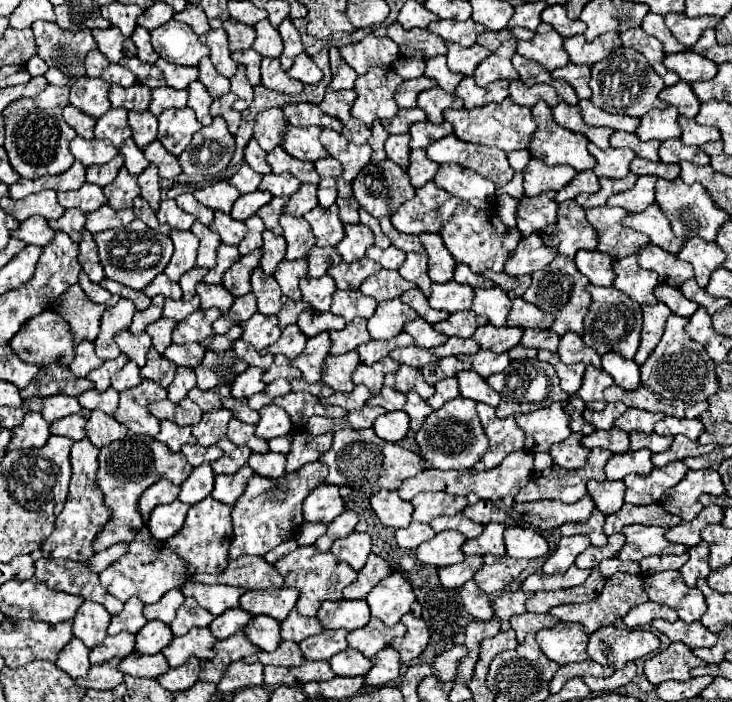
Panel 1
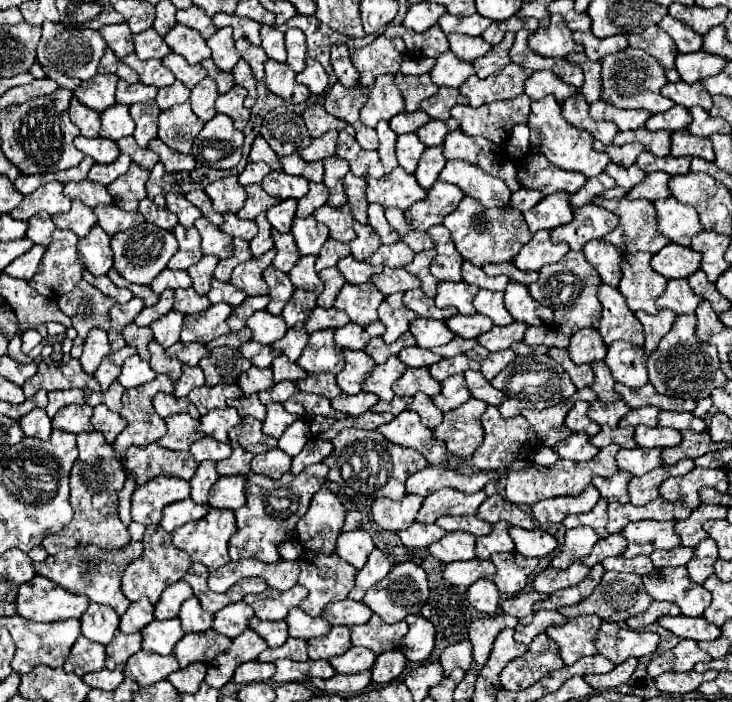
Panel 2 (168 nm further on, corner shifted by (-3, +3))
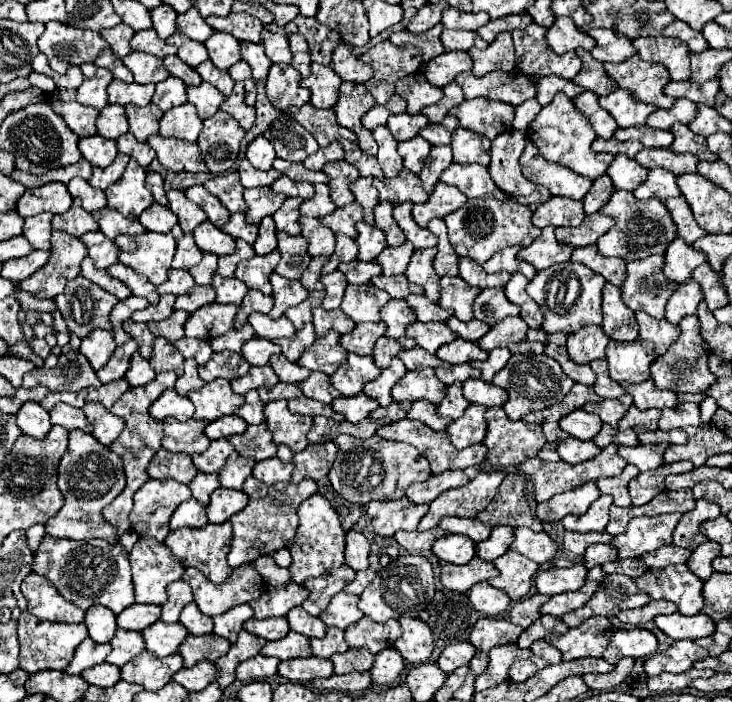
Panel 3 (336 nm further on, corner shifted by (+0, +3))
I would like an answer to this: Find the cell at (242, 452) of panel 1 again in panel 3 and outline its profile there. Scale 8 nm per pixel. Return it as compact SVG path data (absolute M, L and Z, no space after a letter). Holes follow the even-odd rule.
M233 452L227 460L227 464L223 466L223 470L219 472L219 480L223 488L235 488L241 490L243 482L247 476L251 476L251 470L255 466L255 460L241 456L239 452Z

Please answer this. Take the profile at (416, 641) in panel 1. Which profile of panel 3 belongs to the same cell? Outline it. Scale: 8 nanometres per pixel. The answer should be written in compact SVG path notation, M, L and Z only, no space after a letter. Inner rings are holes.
M401 616L399 624L403 628L403 636L395 642L395 648L405 656L407 664L427 662L435 648L431 628L423 620L409 616Z

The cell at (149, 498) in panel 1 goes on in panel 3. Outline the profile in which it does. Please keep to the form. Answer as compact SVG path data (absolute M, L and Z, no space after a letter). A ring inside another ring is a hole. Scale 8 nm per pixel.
M147 480L133 496L133 510L129 514L131 528L139 536L163 542L169 534L171 514L189 498L189 486L177 480Z

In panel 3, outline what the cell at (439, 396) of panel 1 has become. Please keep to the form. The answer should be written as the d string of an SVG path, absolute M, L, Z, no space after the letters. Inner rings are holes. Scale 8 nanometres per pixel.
M455 382L455 384L451 384L451 386L447 388L447 396L445 396L443 402L437 406L437 412L439 412L441 416L445 416L445 418L455 420L455 418L463 416L463 412L465 412L467 406L469 406L469 402L467 402L467 400L463 398L463 394L461 394L461 382Z

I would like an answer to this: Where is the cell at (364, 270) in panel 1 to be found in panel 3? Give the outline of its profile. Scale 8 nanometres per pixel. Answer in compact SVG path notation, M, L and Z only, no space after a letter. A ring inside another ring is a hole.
M359 260L341 262L337 270L341 270L347 276L349 284L367 284L373 276L381 274L381 268L377 262L359 262Z

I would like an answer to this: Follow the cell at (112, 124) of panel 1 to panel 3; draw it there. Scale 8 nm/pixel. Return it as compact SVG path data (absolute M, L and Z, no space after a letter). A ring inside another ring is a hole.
M107 104L97 116L97 134L109 140L117 140L121 134L129 130L125 108Z

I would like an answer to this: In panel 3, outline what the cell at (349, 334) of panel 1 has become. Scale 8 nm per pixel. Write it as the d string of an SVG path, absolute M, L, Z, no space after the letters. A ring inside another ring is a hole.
M367 322L367 324L357 324L353 332L343 334L339 338L339 344L347 350L347 352L355 352L355 354L371 354L377 338L381 338L385 334L385 324L383 322Z

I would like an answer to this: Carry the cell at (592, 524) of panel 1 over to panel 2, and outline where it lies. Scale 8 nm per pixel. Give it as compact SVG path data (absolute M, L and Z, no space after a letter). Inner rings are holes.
M600 498L598 504L596 504L590 512L566 516L566 518L564 518L564 526L566 526L566 528L590 526L590 528L594 528L594 530L598 532L600 538L606 538L606 536L608 536L608 532L606 532L606 522L608 522L608 520L606 520L606 518L608 518L606 508L608 508L608 500L606 500L606 498Z

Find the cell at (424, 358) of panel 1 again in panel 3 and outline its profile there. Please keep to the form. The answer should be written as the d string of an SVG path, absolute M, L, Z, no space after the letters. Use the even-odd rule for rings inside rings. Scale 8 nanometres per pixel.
M415 346L411 350L403 350L399 352L399 358L403 360L403 364L407 366L407 370L415 370L415 368L437 368L437 366L447 366L447 362L439 360L435 354L429 354L429 352L423 352L423 348Z

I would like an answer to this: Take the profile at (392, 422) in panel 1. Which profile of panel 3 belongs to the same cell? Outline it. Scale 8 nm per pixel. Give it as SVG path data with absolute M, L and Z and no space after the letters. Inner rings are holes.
M403 418L399 422L391 422L391 424L385 424L377 430L377 434L385 440L393 440L393 442L407 442L407 444L413 444L421 456L425 456L431 464L431 472L433 474L441 474L445 470L465 470L465 468L471 468L471 466L479 466L483 460L485 460L485 454L487 454L487 448L483 444L473 444L469 448L463 448L463 450L457 450L443 432L435 432L431 430L429 426L425 426L423 422L417 422L417 420L409 420L409 418Z

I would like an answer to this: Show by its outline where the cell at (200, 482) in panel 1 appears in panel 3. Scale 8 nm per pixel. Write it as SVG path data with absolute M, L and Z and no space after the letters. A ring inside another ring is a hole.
M197 472L197 476L189 482L189 488L193 492L193 498L197 498L205 506L209 502L211 492L219 488L219 476L207 474L207 472Z

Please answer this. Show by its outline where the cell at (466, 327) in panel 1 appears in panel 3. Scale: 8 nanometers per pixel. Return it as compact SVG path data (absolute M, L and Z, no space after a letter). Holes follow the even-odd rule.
M451 316L447 320L447 326L463 340L469 340L469 342L477 342L483 334L489 332L489 324L485 322L479 322L479 320L469 320L469 322L463 322L463 320L457 320L455 316Z

